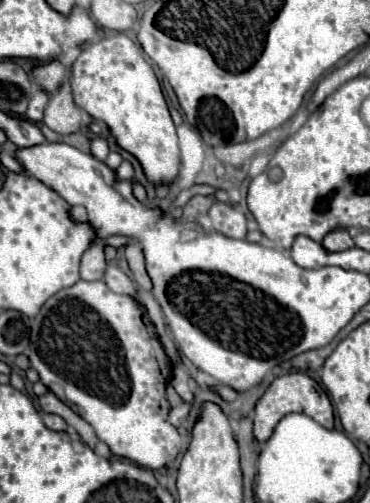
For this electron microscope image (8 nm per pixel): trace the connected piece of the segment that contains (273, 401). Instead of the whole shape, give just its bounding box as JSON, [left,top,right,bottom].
[253,371,335,441]

